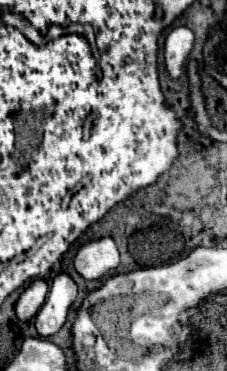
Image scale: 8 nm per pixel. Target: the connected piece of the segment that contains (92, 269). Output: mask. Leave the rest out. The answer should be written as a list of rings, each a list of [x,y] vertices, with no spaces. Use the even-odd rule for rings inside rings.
[[[99,238],[79,248],[75,256],[75,270],[85,280],[95,280],[111,274],[119,266],[119,250],[113,238]]]

